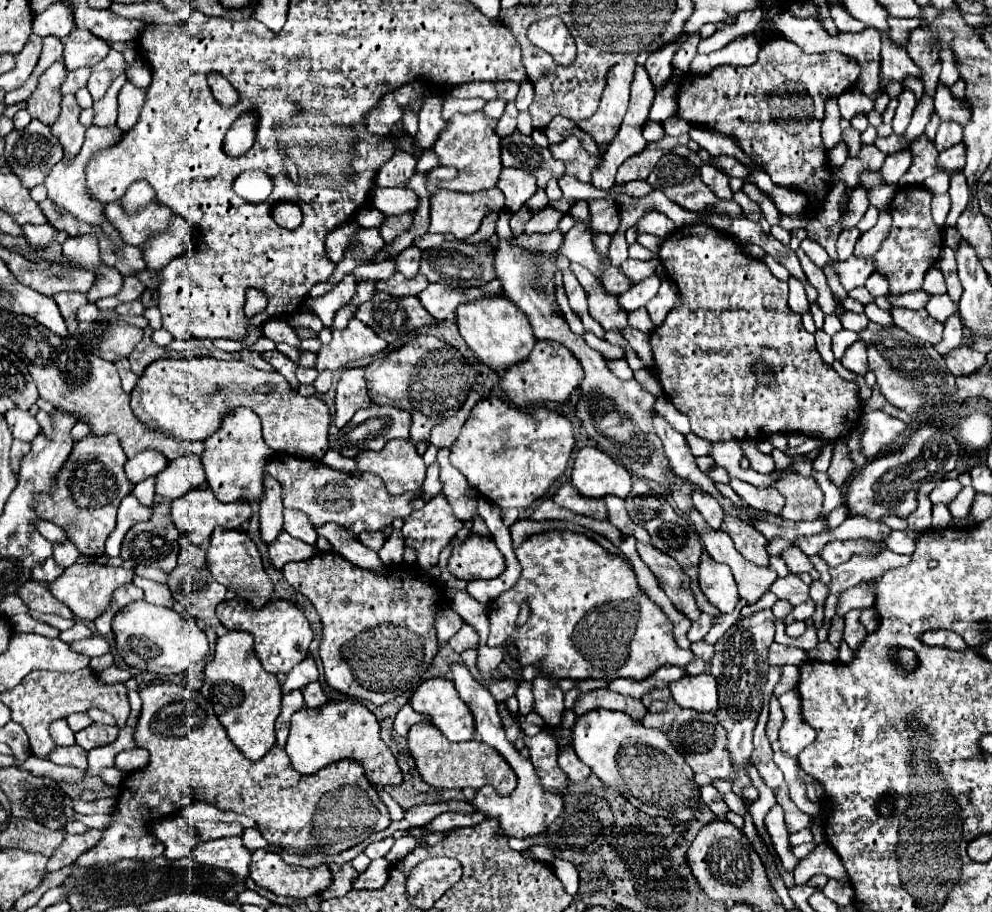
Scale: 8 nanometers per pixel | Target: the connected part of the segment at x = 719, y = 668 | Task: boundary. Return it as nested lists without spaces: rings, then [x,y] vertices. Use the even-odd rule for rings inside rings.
[[[770,609],[758,611],[750,617],[740,619],[732,625],[714,645],[714,657],[710,661],[710,673],[718,681],[718,697],[720,705],[716,711],[718,723],[728,733],[728,753],[732,763],[738,767],[738,775],[734,777],[732,791],[742,797],[744,787],[750,787],[750,777],[746,773],[746,763],[750,761],[752,747],[752,731],[764,703],[764,685],[768,675],[768,649],[774,641],[774,615]]]

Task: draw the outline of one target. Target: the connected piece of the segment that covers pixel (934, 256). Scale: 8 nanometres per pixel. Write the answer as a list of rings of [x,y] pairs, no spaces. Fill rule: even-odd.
[[[902,187],[896,191],[888,211],[892,215],[890,235],[882,241],[880,249],[874,253],[876,269],[890,283],[892,293],[906,293],[922,289],[924,275],[940,257],[944,235],[930,215],[932,193],[924,187]]]

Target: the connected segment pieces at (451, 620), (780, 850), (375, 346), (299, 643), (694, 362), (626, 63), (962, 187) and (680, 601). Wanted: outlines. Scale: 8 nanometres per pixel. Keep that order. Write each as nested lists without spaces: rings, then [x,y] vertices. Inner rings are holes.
[[[450,607],[442,609],[442,611],[438,613],[438,623],[436,623],[438,647],[442,647],[444,643],[448,643],[448,639],[450,639],[454,633],[458,633],[458,629],[460,629],[462,625],[464,625],[464,621],[462,621],[462,617],[460,617],[456,611],[452,611]]]
[[[778,803],[766,813],[764,825],[766,825],[766,831],[770,835],[770,841],[774,845],[774,851],[780,857],[784,869],[794,869],[798,865],[798,859],[790,853],[788,831],[786,831],[786,825],[782,823],[782,807],[778,807]]]
[[[350,319],[344,331],[332,331],[332,341],[322,345],[316,359],[316,371],[338,371],[356,359],[384,353],[388,343],[358,319]]]
[[[232,597],[218,605],[216,617],[230,631],[248,631],[254,635],[254,651],[262,661],[264,669],[270,673],[288,673],[294,665],[308,657],[312,629],[302,609],[294,601],[272,599],[262,609],[256,609],[250,601],[242,597]]]
[[[692,223],[692,225],[684,225],[678,227],[668,239],[664,239],[662,247],[660,247],[660,261],[666,269],[666,275],[674,281],[674,285],[678,287],[680,295],[684,295],[684,303],[678,303],[668,317],[664,319],[664,323],[660,327],[656,327],[650,333],[650,343],[652,343],[652,353],[654,353],[654,373],[664,389],[664,393],[668,395],[668,399],[676,405],[676,409],[680,413],[684,413],[690,419],[692,425],[692,433],[696,433],[702,439],[708,439],[712,443],[716,441],[728,441],[728,439],[754,439],[754,441],[762,441],[768,435],[774,433],[802,433],[806,437],[814,437],[820,441],[840,441],[846,439],[850,435],[850,431],[856,425],[858,419],[858,411],[862,411],[860,407],[860,399],[858,399],[858,385],[854,381],[846,381],[842,379],[830,365],[826,365],[822,361],[822,357],[816,351],[816,343],[814,343],[814,335],[810,335],[804,327],[802,327],[802,317],[798,313],[794,313],[788,303],[786,303],[786,289],[788,285],[780,279],[776,279],[772,275],[772,271],[766,267],[766,263],[756,261],[752,257],[748,257],[742,247],[736,243],[736,239],[728,233],[720,233],[714,227],[706,225],[706,223]]]
[[[634,57],[622,59],[622,63],[618,63],[610,71],[598,113],[594,113],[594,117],[590,117],[590,119],[578,121],[578,127],[582,131],[586,131],[588,135],[592,135],[592,139],[598,145],[608,145],[620,129],[622,115],[626,115],[626,107],[628,107],[628,99],[630,99],[634,63],[636,63]]]
[[[958,169],[950,175],[950,191],[948,193],[952,197],[952,209],[946,217],[946,227],[952,227],[952,225],[956,225],[958,215],[962,215],[962,211],[966,209],[968,197],[970,197],[970,191],[966,191],[966,177],[964,177],[962,169]]]
[[[636,543],[636,547],[640,559],[656,575],[658,585],[664,589],[664,593],[674,603],[674,607],[680,613],[684,613],[690,621],[696,621],[700,617],[700,611],[696,607],[688,575],[682,569],[678,569],[678,563],[670,555],[658,551],[656,547],[646,543]]]

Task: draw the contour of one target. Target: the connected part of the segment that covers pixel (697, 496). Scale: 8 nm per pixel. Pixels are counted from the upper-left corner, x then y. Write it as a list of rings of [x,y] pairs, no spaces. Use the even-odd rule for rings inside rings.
[[[696,489],[692,493],[692,501],[694,501],[694,507],[704,515],[706,523],[712,529],[720,529],[722,519],[724,519],[724,509],[720,507],[720,503],[712,495],[708,495],[708,493],[700,491],[700,489]]]

